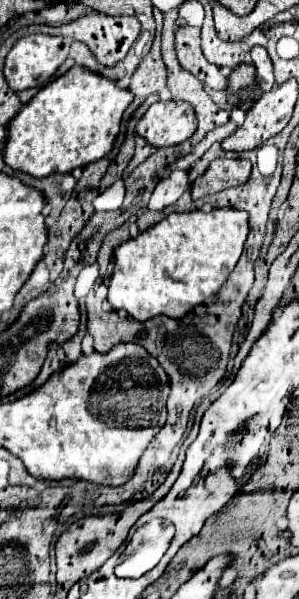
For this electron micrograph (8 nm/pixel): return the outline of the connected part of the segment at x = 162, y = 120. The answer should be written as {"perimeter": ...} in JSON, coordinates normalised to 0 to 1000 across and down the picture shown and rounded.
{"perimeter":[[[528,169],[495,179],[455,222],[508,245],[569,245],[622,235],[656,215],[656,192],[622,169]]]}

